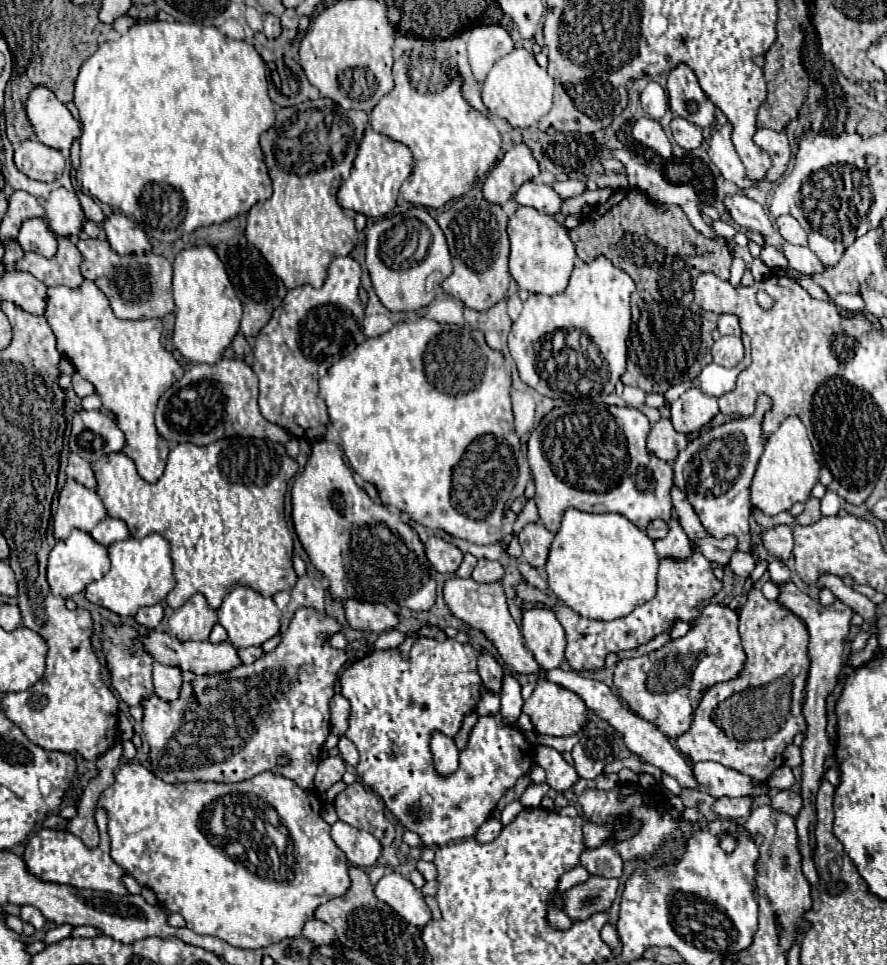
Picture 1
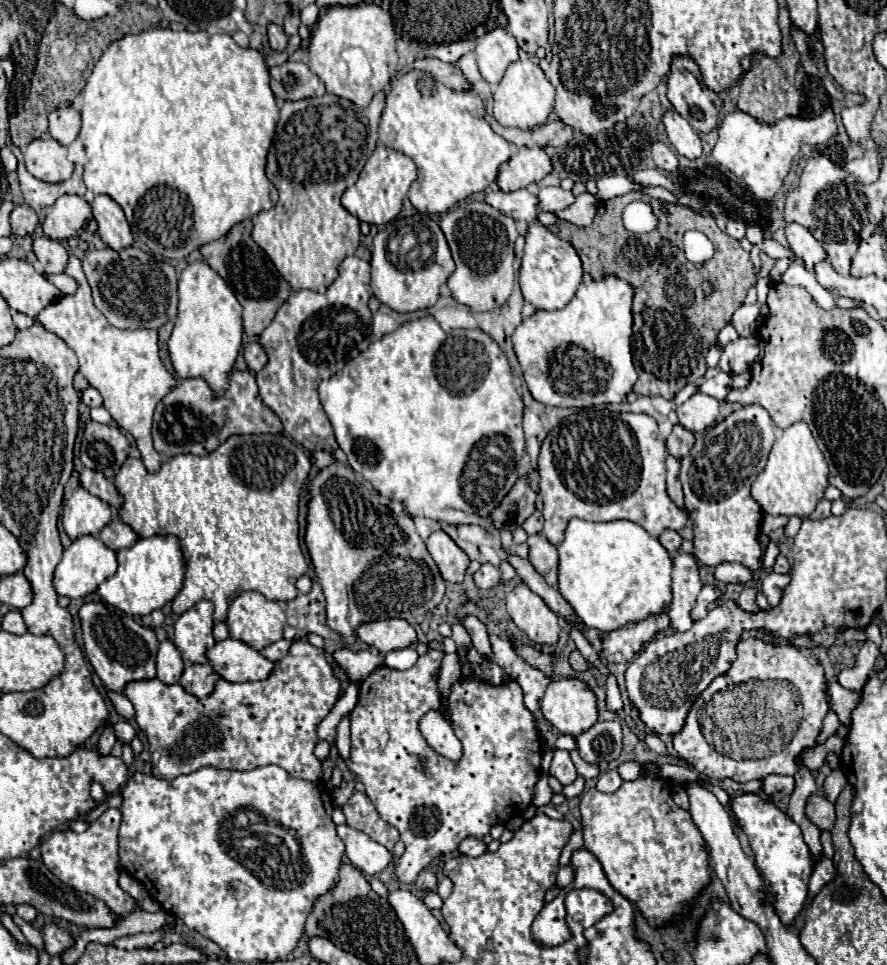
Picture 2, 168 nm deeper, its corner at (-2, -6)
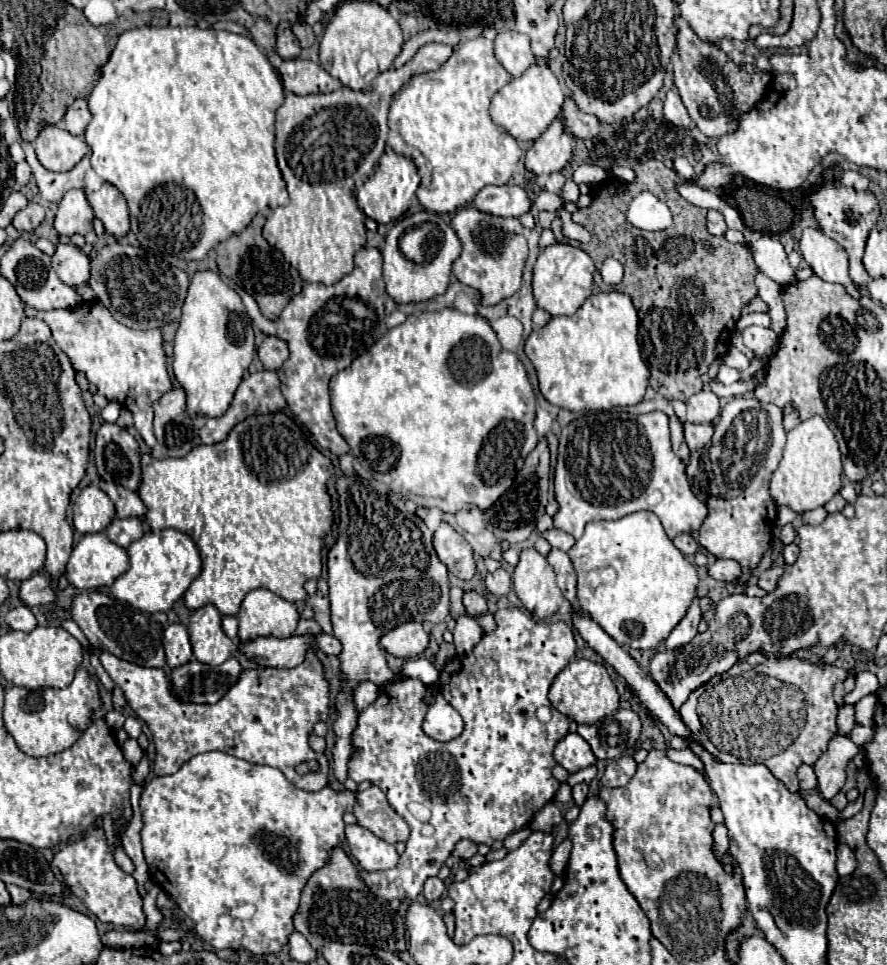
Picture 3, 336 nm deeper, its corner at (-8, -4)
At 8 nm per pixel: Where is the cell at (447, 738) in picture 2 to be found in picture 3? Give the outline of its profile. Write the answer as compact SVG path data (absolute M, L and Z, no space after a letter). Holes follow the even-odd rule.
M439 694L435 704L429 706L427 710L427 716L423 720L423 732L433 740L447 742L453 740L457 734L461 734L461 730L463 730L463 718Z

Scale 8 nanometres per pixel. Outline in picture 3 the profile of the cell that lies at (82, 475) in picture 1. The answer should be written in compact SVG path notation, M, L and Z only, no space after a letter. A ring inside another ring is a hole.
M101 482L101 488L107 492L107 496L111 498L111 502L115 504L119 518L135 516L135 518L143 520L147 508L145 508L145 504L141 502L141 498L139 498L137 492L125 490L123 486L117 486L117 484L113 484L113 482Z

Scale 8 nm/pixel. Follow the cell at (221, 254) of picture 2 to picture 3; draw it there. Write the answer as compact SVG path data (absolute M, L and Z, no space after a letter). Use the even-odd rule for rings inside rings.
M257 214L241 234L235 234L229 240L221 242L215 248L217 266L225 278L233 278L245 292L249 292L255 298L255 302L259 304L259 310L265 318L277 320L281 310L301 290L303 280L291 268L291 264L285 262L283 254L277 252L273 246L269 246L269 242L263 238L263 234L261 234L263 224L265 224L265 216Z

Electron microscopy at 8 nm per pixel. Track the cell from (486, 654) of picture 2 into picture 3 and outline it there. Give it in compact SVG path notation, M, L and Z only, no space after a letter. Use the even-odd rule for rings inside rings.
M465 592L463 594L463 604L465 604L465 610L467 610L467 614L469 616L479 616L479 614L483 614L483 612L487 612L487 604L485 604L485 598L481 596L481 594L477 594L477 592Z

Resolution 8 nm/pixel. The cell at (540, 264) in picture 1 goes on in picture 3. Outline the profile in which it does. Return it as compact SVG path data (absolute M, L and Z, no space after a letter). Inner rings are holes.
M553 244L541 250L537 264L533 268L533 294L539 308L547 310L551 316L571 316L579 306L593 294L593 260L575 246Z

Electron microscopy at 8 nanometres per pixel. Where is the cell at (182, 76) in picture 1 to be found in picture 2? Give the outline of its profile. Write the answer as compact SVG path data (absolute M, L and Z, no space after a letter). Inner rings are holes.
M155 28L143 30L139 34L129 34L123 40L113 42L95 64L87 86L83 88L83 108L81 108L83 126L79 138L87 152L87 164L83 172L83 180L87 190L95 196L107 194L111 196L125 212L127 222L133 228L133 234L149 246L151 252L161 254L163 258L181 260L189 256L201 244L219 240L225 236L235 224L245 218L253 218L261 210L269 210L277 204L275 186L265 176L265 158L271 146L271 138L275 134L275 124L279 120L279 108L275 96L269 88L269 70L267 64L255 48L241 48L233 42L229 34L207 34L207 32L175 32L169 28Z

